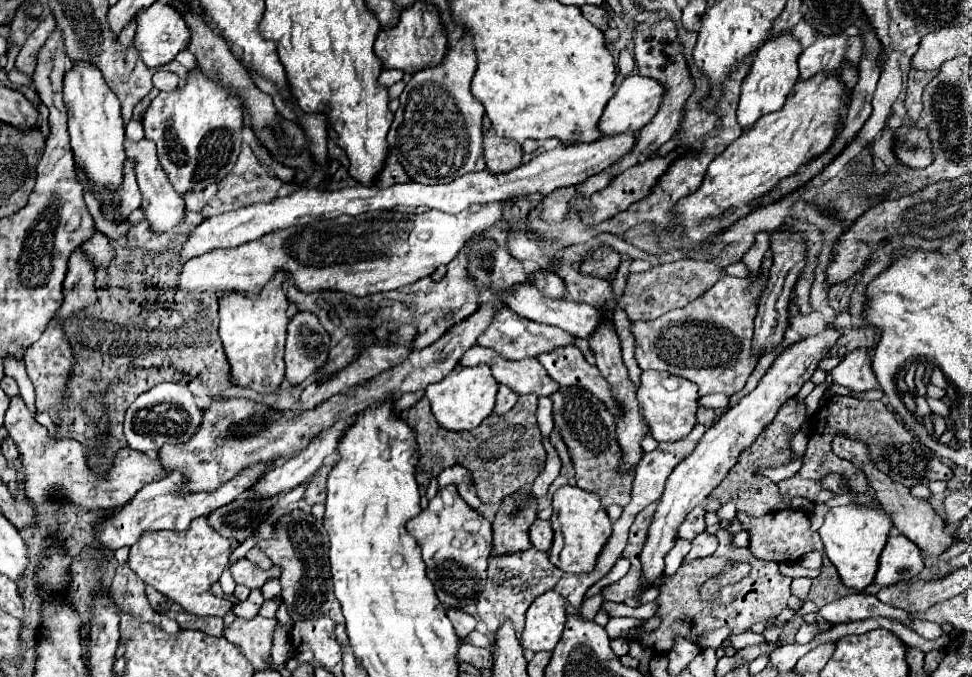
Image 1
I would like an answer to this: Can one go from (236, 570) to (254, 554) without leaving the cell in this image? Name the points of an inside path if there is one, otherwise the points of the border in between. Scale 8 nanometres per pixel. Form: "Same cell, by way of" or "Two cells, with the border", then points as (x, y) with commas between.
Two cells, with the border (245, 557), (247, 558), (247, 560), (250, 560), (253, 564), (255, 564), (255, 566), (258, 566), (261, 570), (271, 569), (274, 565)

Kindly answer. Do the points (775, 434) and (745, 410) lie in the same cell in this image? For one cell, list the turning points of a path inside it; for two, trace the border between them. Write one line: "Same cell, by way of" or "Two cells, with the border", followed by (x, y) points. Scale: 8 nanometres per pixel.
Two cells, with the border (715, 488), (725, 479), (729, 470), (737, 463), (743, 450), (746, 450), (762, 434), (762, 431), (770, 425), (779, 408), (788, 399), (795, 397)

